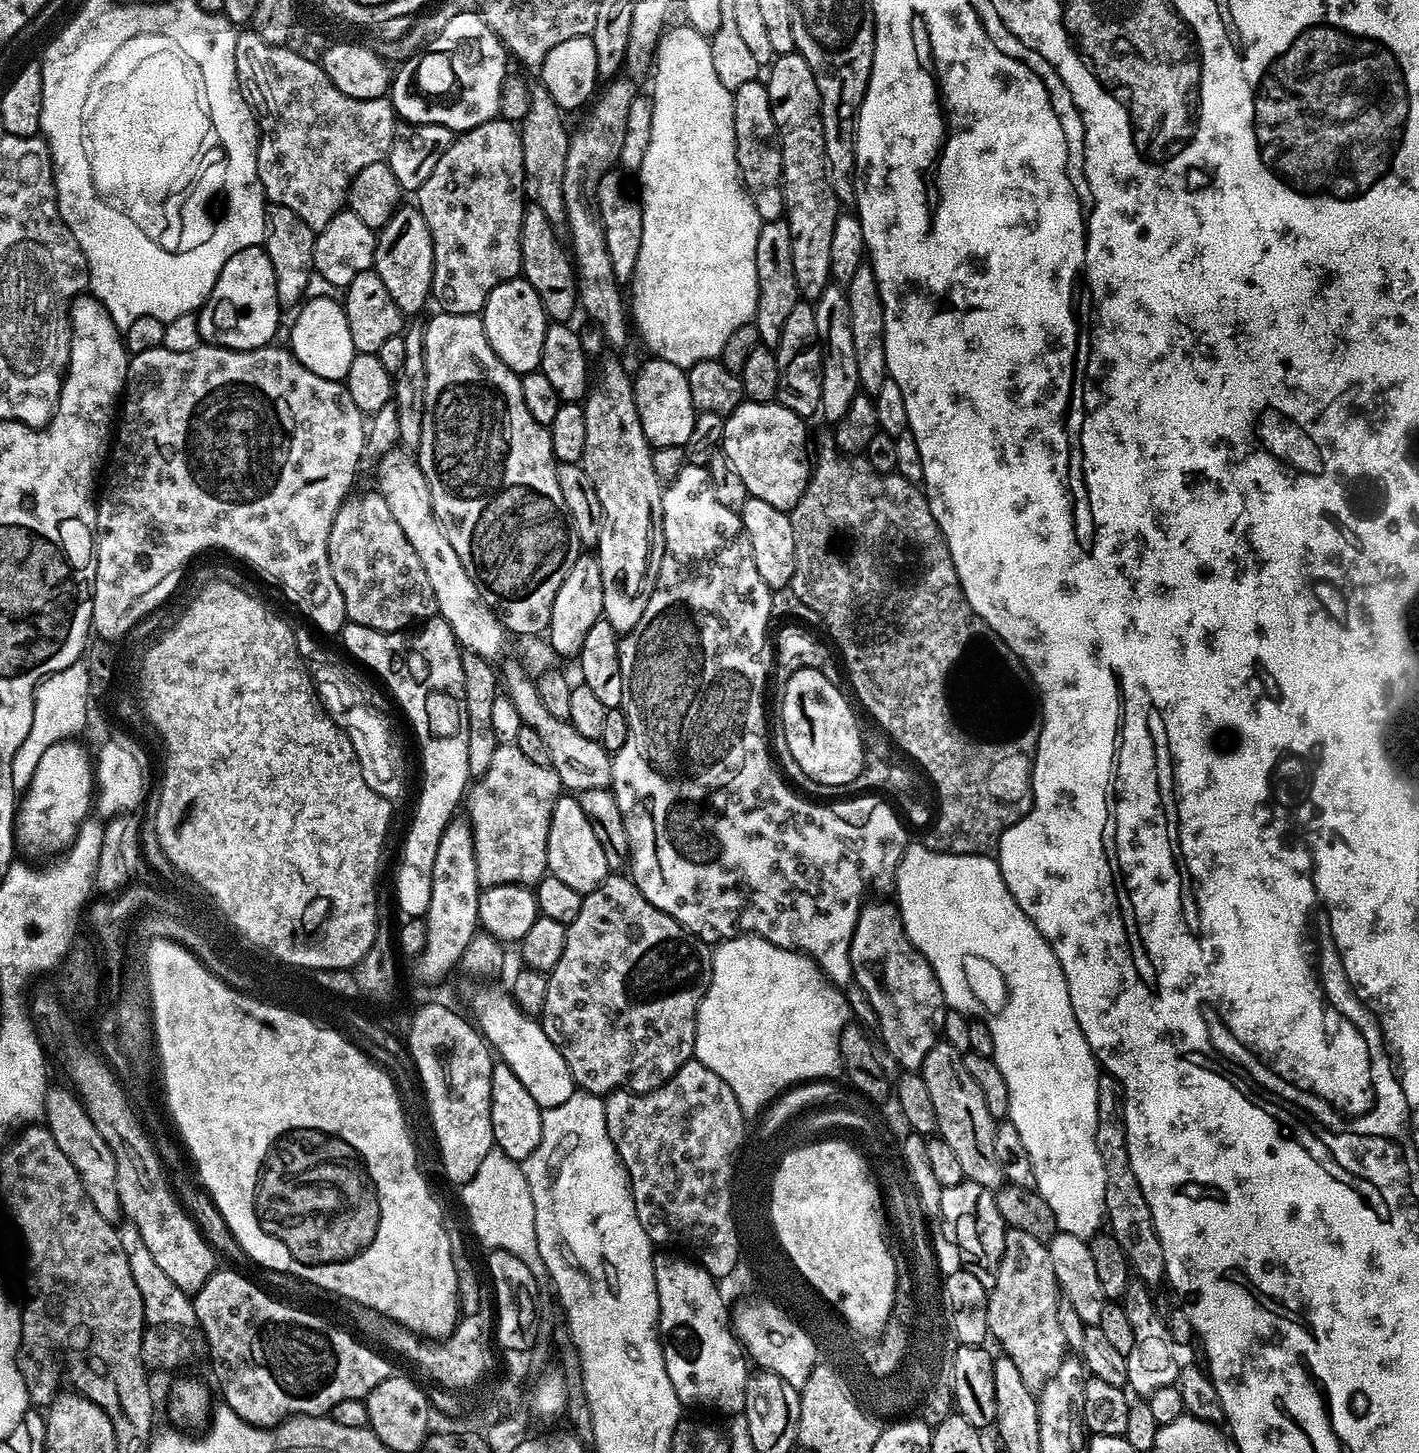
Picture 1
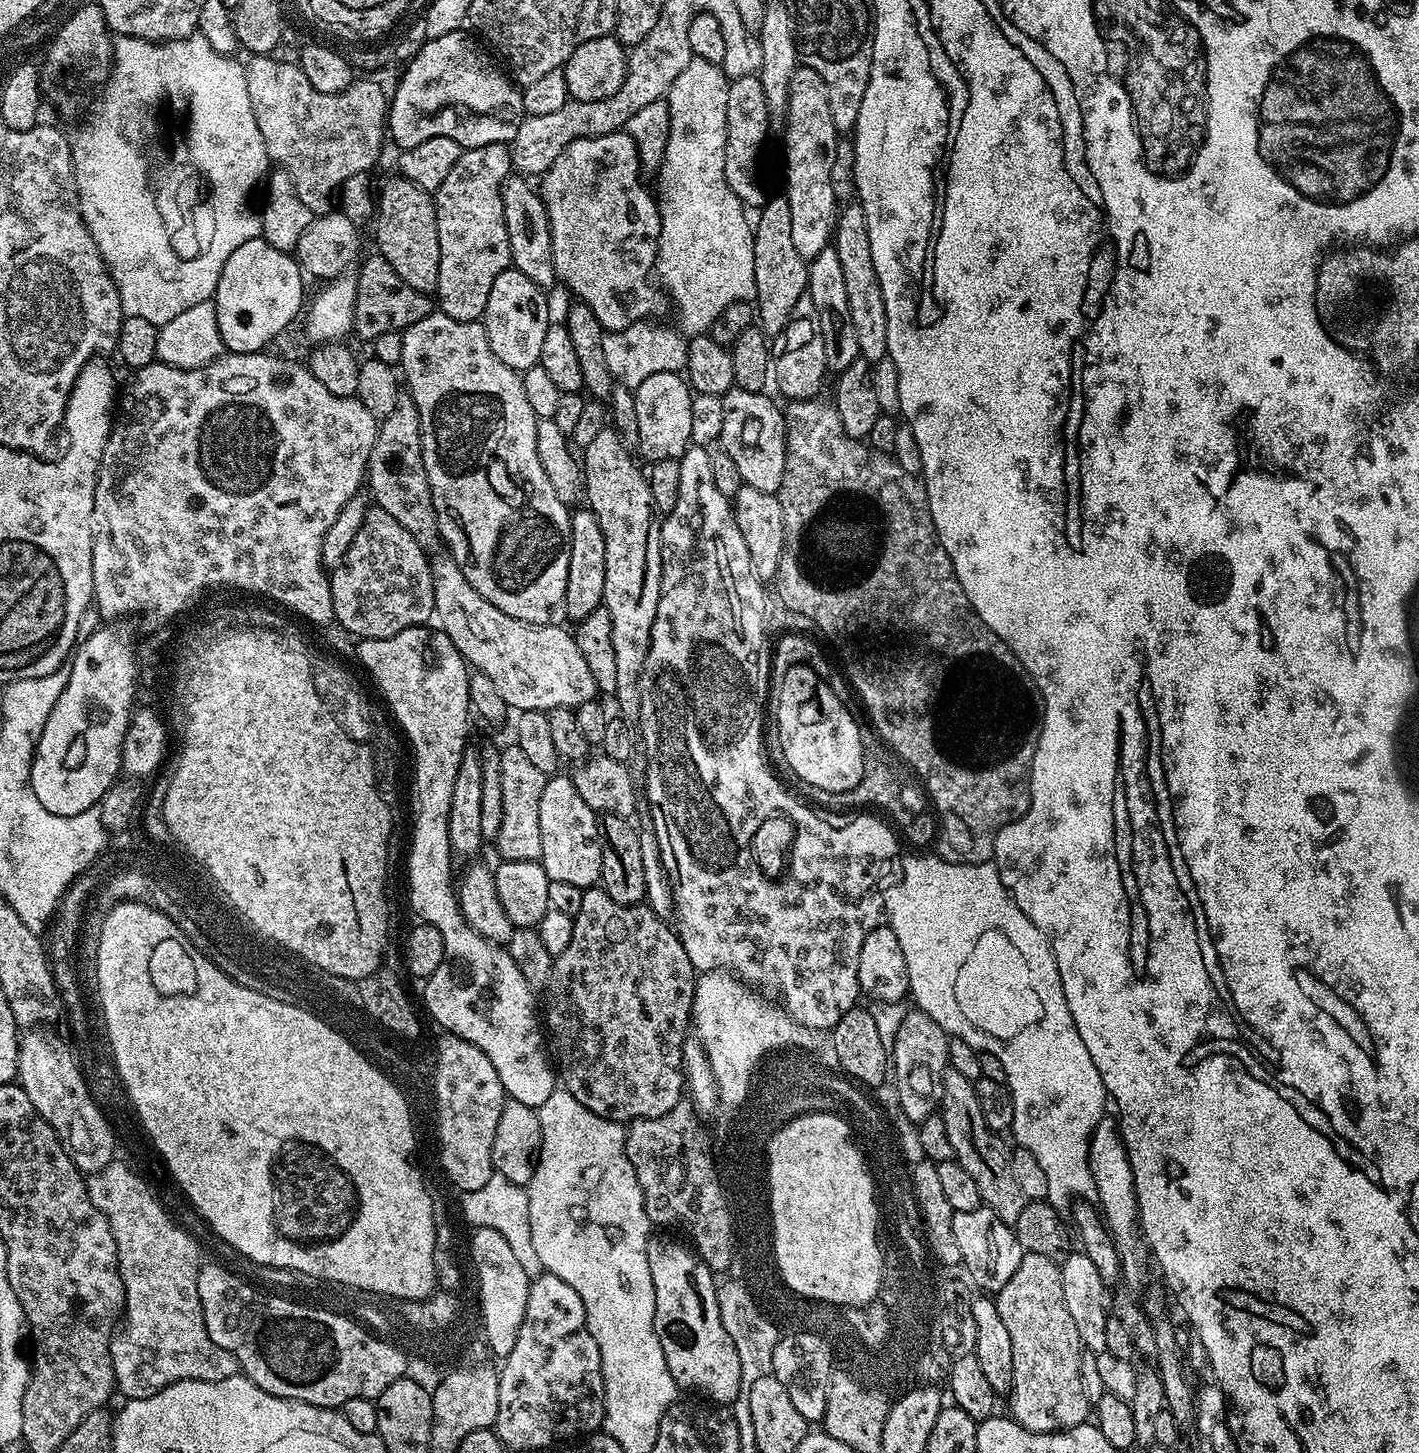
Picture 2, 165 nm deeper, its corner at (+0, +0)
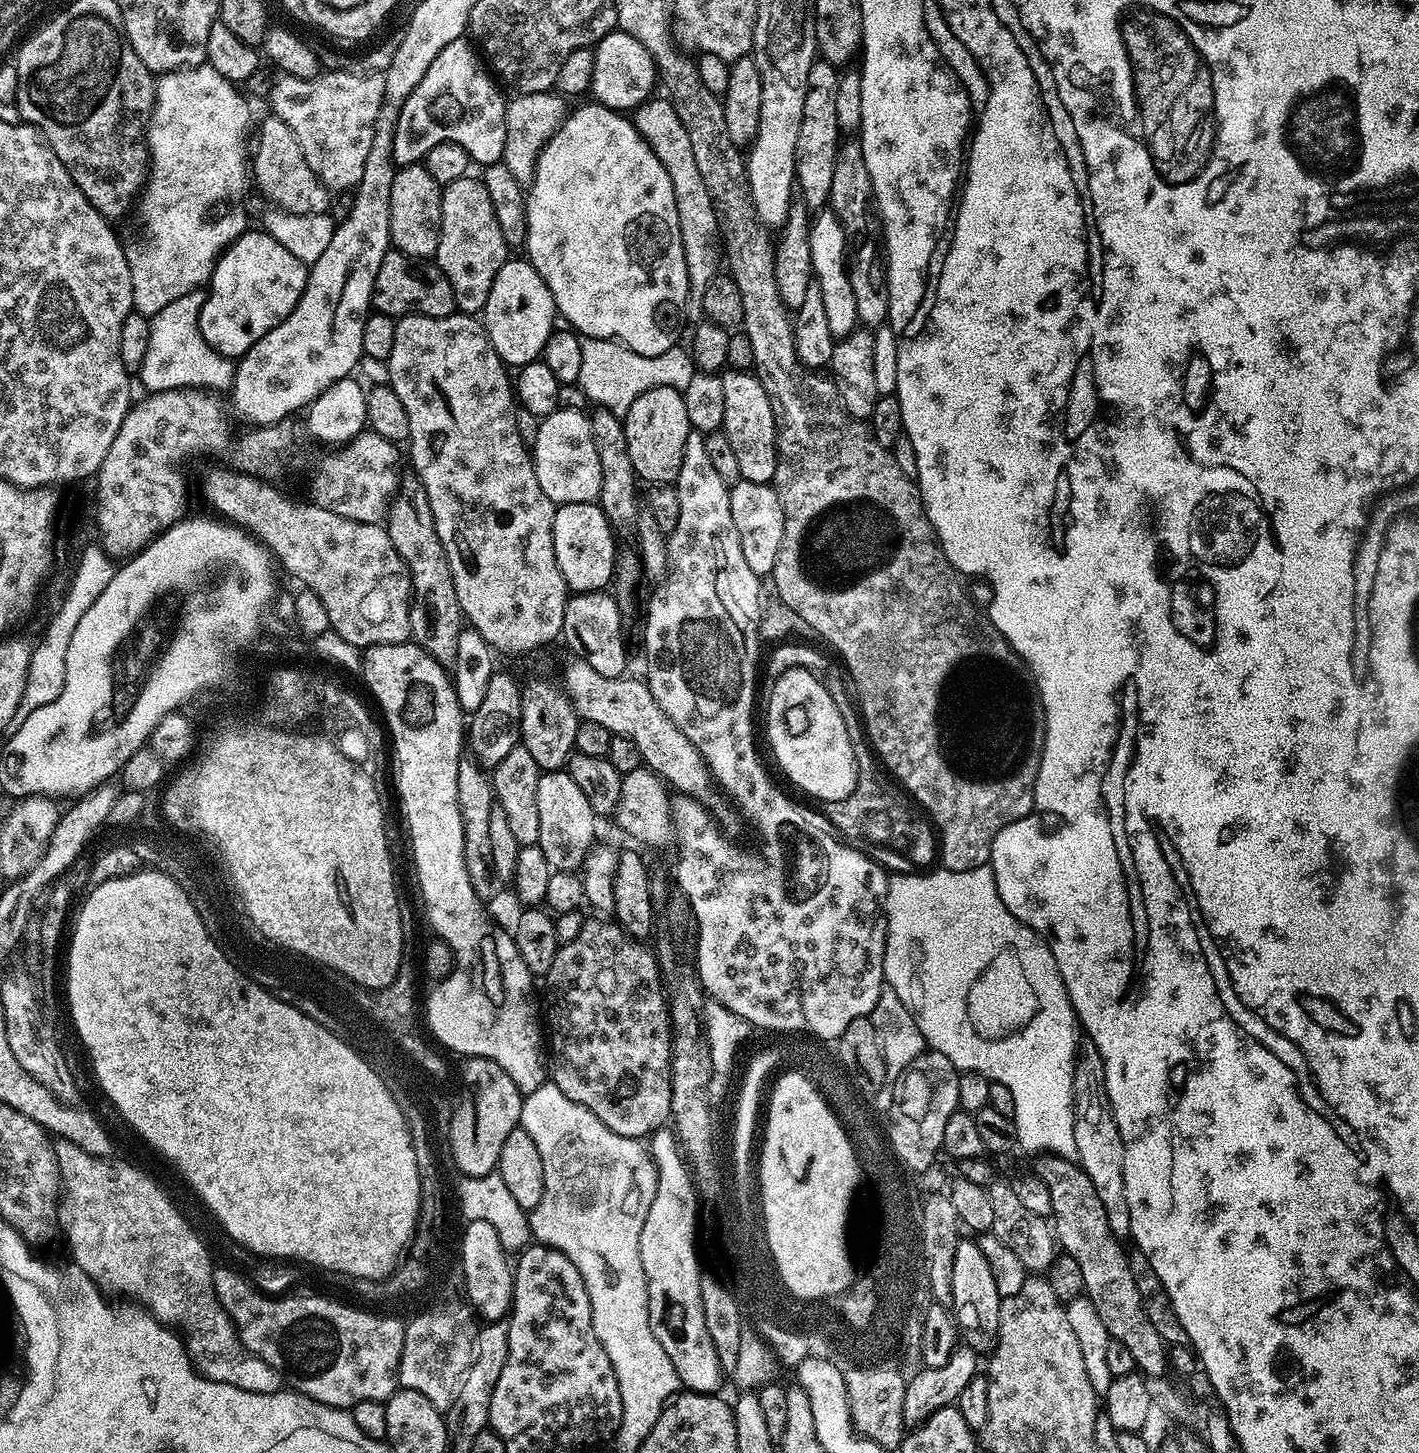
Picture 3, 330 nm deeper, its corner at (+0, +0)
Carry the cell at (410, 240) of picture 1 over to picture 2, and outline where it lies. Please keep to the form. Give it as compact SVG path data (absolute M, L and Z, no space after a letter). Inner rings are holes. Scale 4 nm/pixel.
M393 175L393 180L384 184L384 189L378 192L378 215L376 222L376 244L379 255L394 266L398 278L406 282L406 286L414 286L414 290L431 293L438 282L439 246L438 246L438 222L436 221L436 204L433 193L414 186L414 182L404 179L403 176Z

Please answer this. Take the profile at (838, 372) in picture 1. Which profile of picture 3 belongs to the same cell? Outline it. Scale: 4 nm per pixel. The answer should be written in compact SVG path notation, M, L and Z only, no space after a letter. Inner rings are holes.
M820 210L811 221L810 262L814 283L822 290L822 310L826 310L826 322L834 338L849 336L858 327L858 306L854 302L854 290L848 277L848 239L831 210Z

